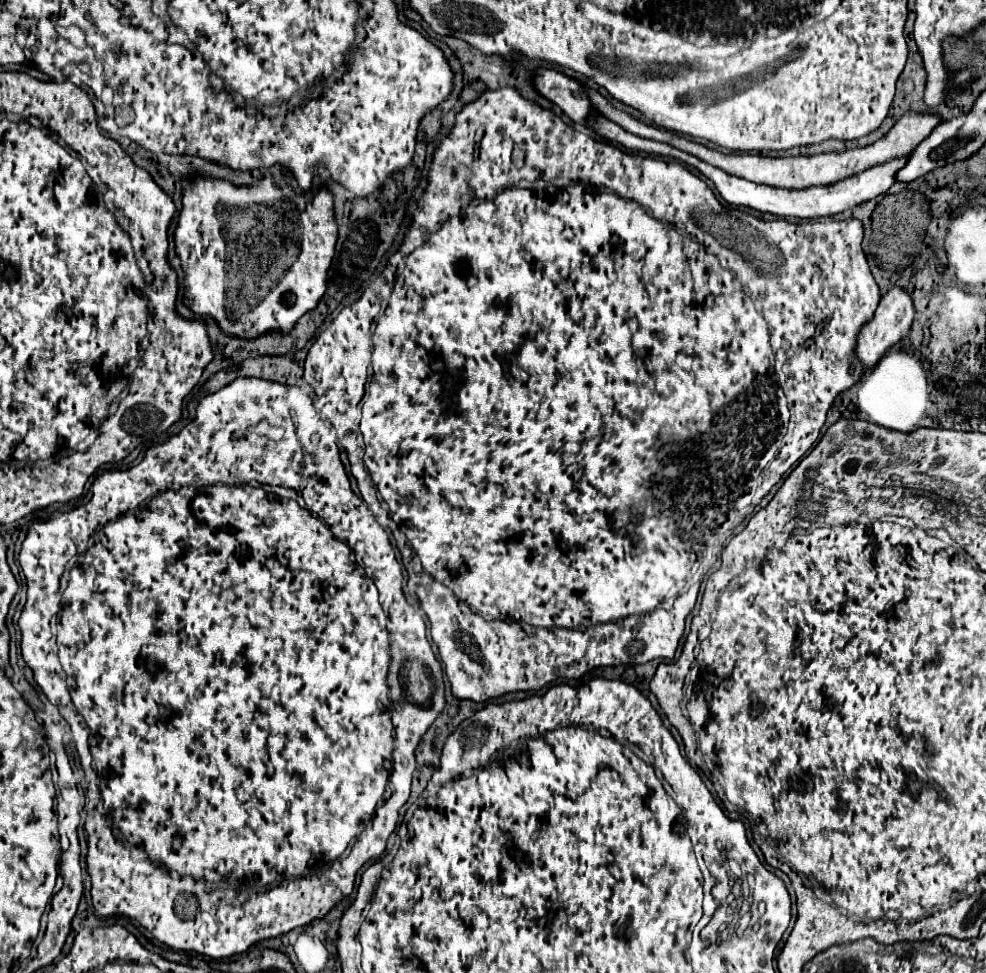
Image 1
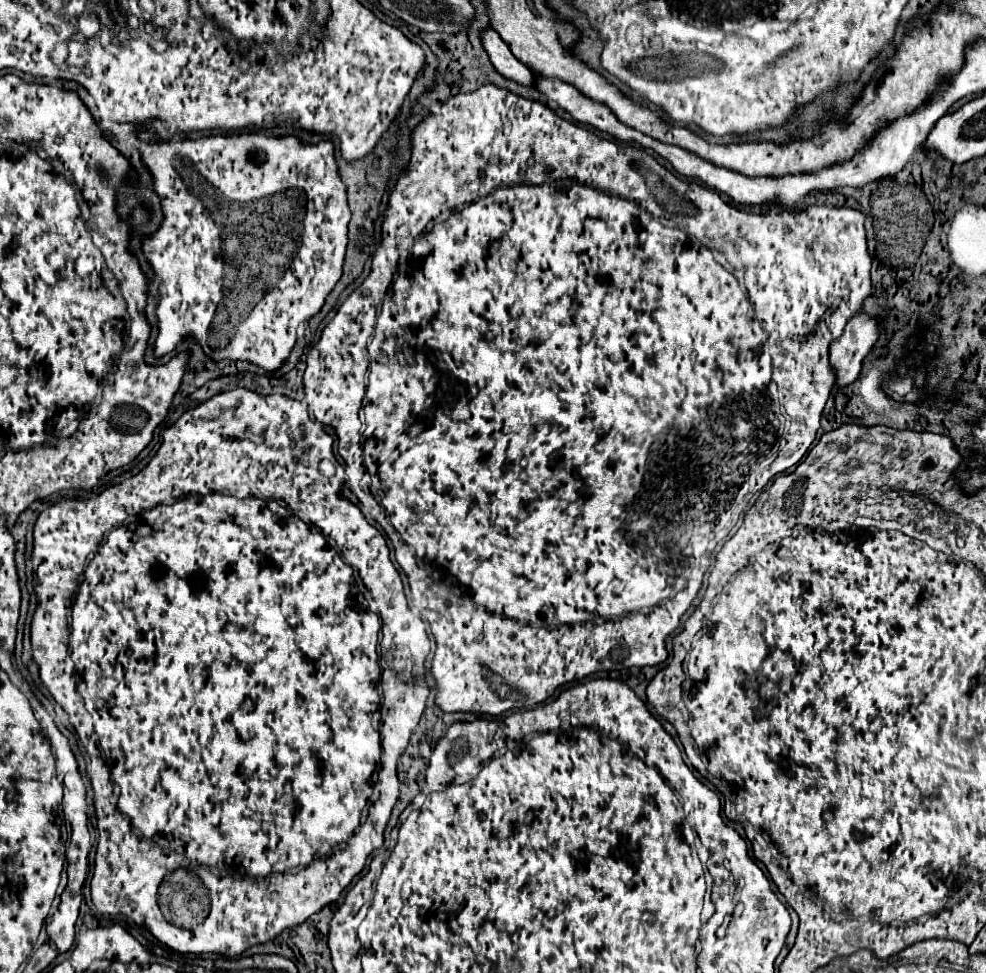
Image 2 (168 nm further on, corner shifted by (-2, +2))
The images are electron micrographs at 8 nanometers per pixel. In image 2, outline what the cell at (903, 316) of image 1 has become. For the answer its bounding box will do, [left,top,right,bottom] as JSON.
[829,314,879,388]

